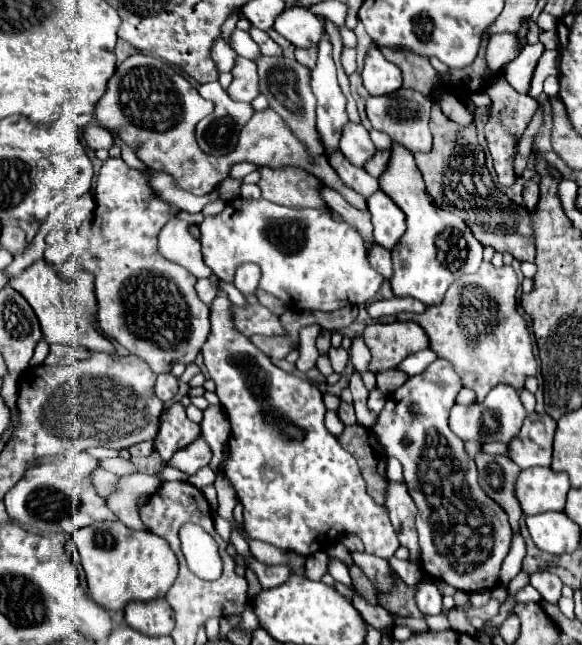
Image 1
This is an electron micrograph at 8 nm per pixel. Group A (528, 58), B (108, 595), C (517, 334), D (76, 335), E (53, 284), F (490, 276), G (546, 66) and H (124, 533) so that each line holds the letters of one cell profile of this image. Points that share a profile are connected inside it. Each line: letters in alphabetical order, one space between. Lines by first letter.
A
B H
C F
D E
G

